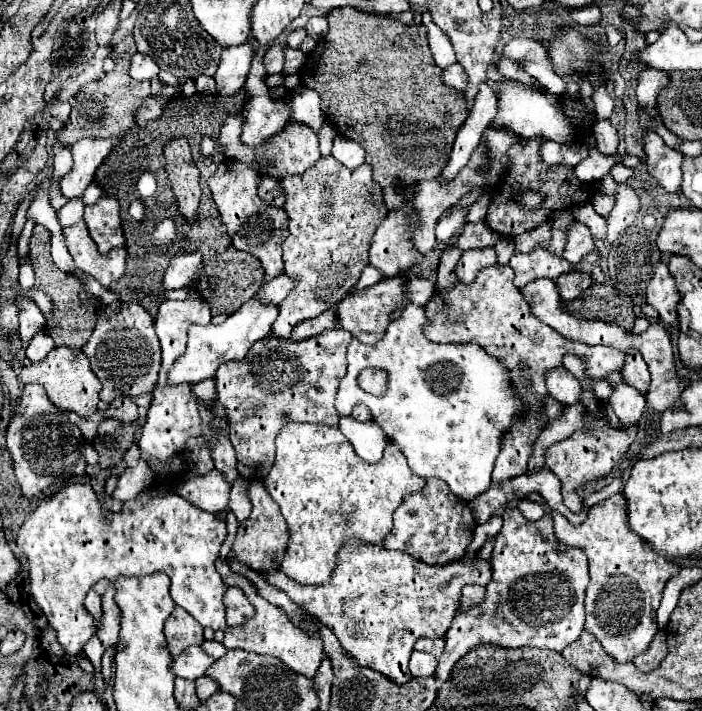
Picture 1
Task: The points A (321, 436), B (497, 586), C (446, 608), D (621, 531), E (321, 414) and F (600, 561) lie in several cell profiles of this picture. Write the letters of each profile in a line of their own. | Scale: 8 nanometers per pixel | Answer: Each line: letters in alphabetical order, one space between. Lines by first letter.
A
B
C
D F
E

